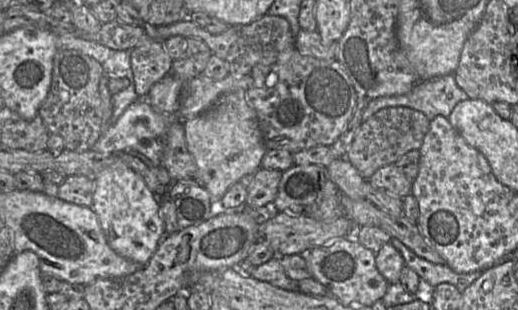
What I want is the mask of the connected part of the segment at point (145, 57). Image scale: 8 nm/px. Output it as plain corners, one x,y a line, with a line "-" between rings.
152,41
130,51
135,91
145,98
151,87
171,73
173,58
166,51
164,41

